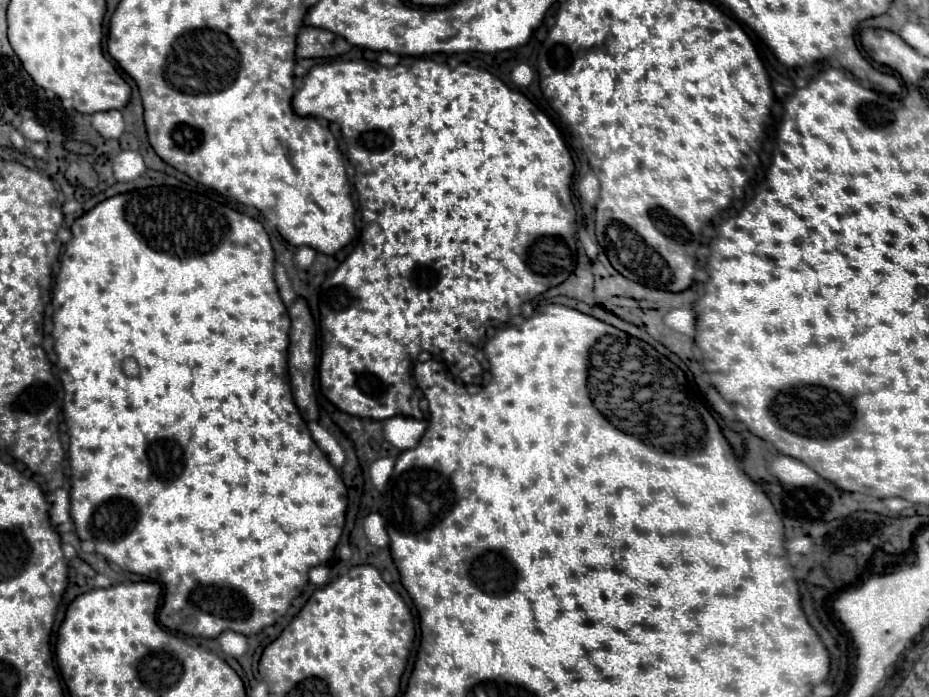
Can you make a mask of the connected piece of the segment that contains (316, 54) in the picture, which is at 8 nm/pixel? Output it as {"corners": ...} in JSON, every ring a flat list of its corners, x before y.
{"corners":[[302,27,298,35,296,55,302,59,324,59,324,57,336,57,348,53,350,49,352,45,348,45,348,41,336,33,332,43,332,31,320,27]]}

